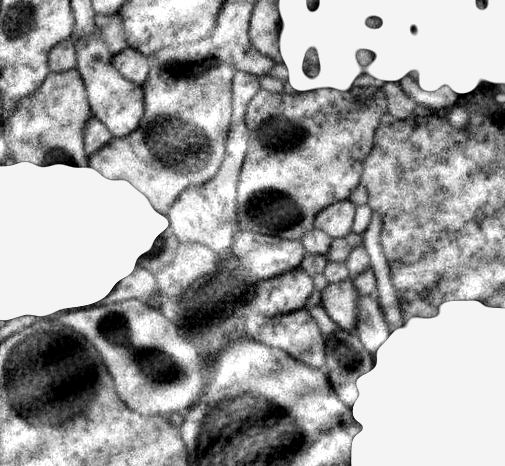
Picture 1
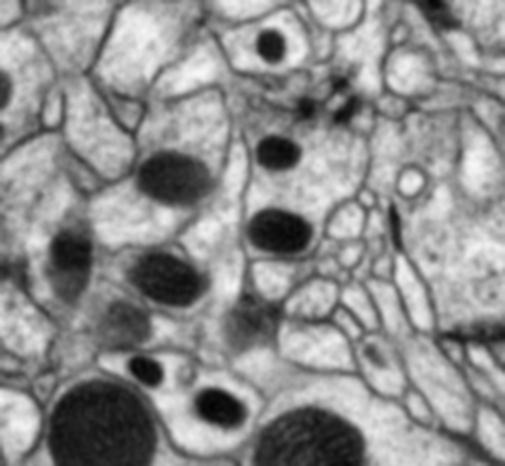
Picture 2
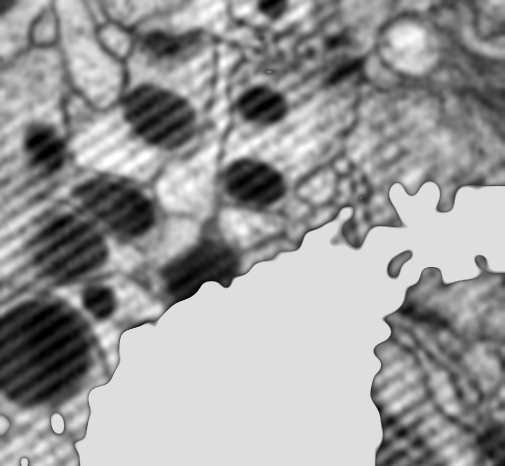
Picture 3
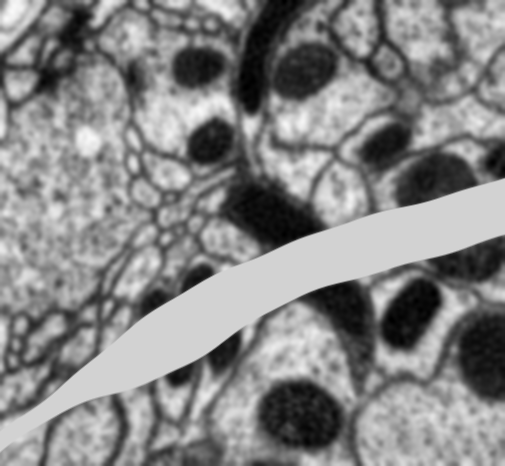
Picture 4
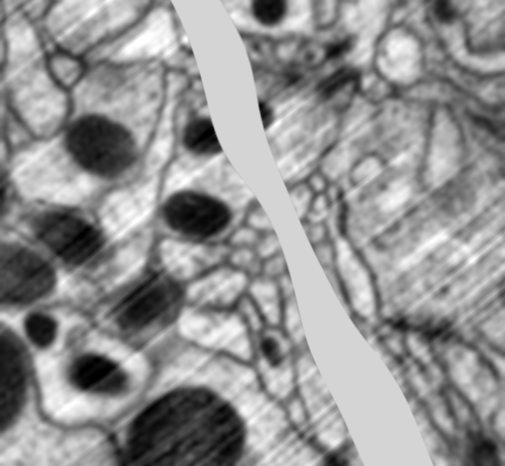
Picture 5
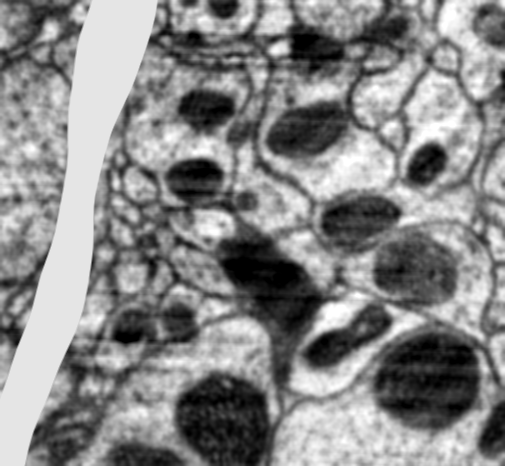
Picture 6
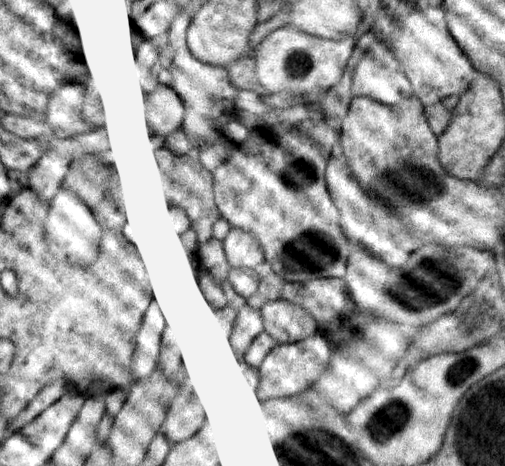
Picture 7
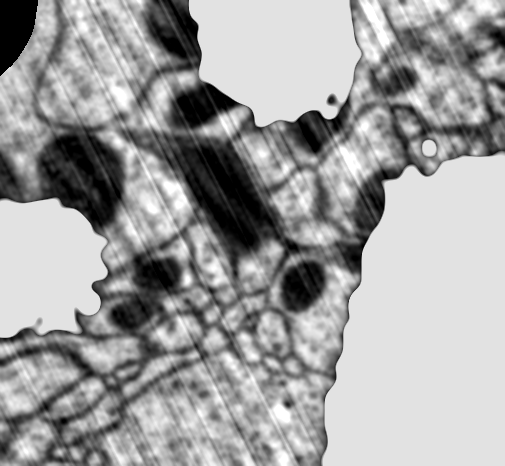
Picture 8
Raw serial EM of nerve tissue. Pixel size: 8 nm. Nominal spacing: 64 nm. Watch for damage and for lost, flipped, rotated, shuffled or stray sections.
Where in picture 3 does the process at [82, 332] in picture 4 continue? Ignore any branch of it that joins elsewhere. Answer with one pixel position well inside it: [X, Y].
[441, 388]

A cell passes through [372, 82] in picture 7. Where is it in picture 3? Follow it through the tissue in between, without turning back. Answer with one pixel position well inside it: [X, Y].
[209, 12]

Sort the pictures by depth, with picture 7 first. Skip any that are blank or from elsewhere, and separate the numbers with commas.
7, 2, 5, 3, 1, 6, 8, 4

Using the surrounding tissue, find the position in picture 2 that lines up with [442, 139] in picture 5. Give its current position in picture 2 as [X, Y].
[472, 142]

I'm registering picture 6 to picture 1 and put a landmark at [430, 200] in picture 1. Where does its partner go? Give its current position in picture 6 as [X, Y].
[19, 149]

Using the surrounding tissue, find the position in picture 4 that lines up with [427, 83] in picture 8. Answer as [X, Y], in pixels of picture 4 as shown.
[434, 48]

